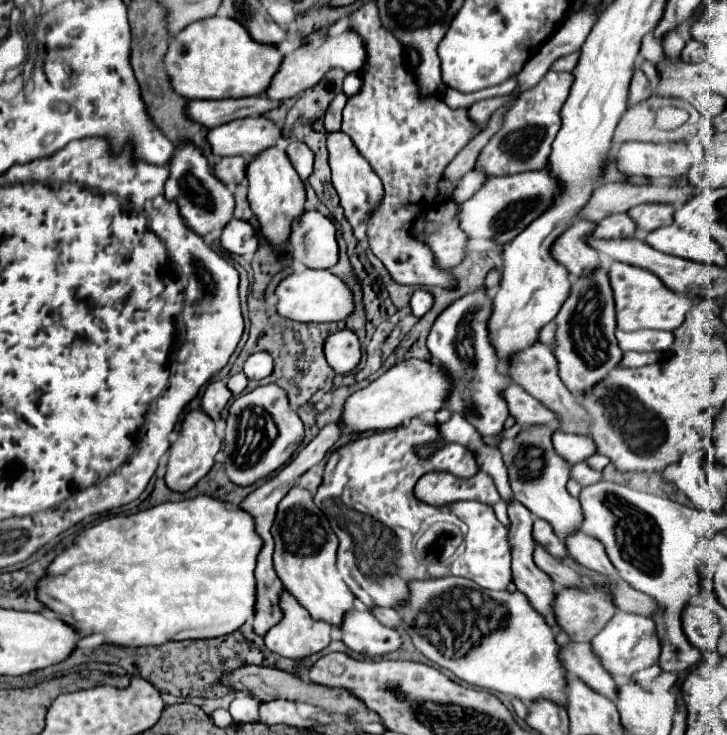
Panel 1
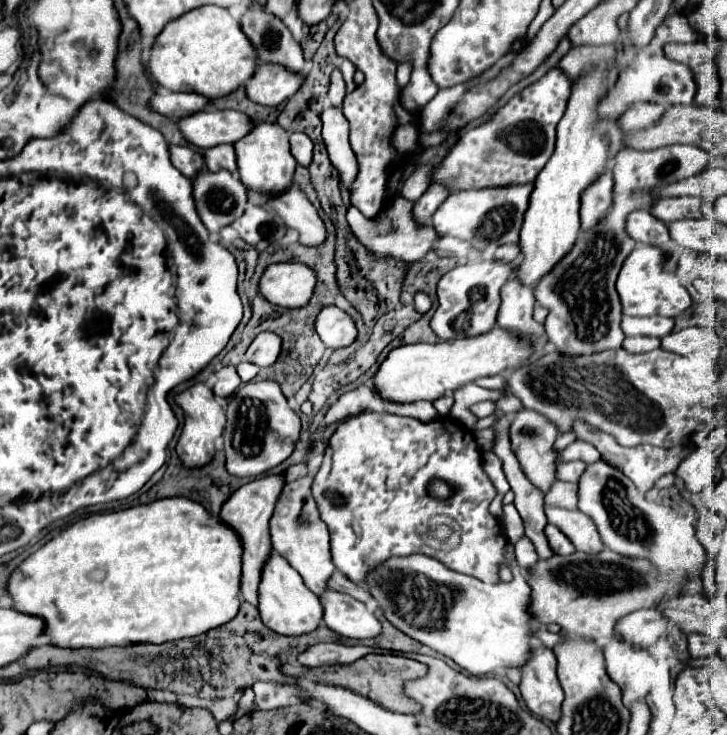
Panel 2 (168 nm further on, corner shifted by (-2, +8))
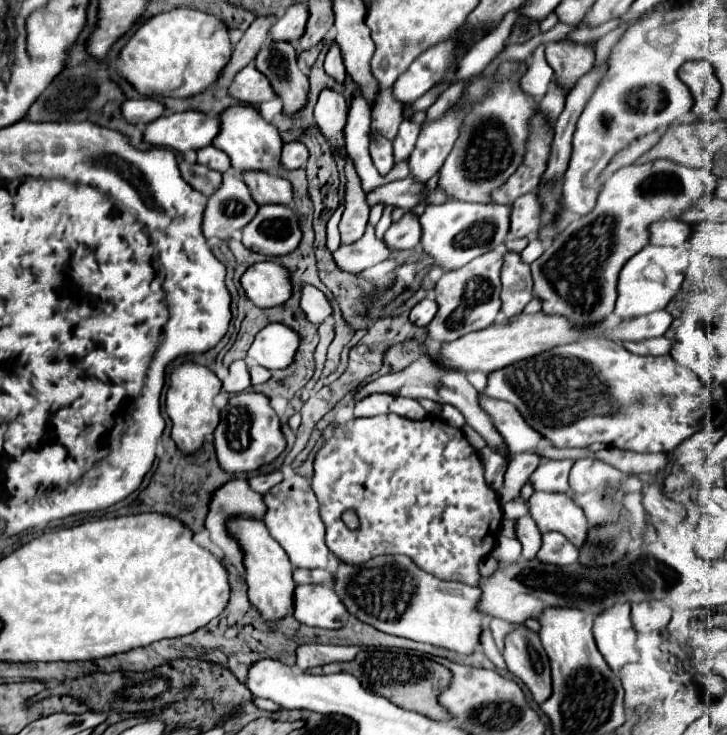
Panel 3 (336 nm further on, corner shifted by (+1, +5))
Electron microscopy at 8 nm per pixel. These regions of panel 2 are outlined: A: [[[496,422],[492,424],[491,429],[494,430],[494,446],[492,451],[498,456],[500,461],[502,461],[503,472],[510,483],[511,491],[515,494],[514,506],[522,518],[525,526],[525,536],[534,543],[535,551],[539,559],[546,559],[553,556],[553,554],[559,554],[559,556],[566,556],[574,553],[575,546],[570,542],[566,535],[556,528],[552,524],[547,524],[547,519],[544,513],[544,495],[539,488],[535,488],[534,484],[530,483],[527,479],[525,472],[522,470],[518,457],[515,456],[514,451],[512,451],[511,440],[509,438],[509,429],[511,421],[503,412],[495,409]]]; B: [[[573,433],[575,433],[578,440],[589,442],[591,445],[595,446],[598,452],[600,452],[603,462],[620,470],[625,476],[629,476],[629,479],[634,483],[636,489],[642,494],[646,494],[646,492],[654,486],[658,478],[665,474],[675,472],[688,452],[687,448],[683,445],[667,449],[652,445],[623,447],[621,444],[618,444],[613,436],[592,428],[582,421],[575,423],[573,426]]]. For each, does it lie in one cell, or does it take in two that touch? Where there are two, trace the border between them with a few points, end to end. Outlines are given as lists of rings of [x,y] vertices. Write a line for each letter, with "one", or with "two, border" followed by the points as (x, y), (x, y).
A: two, border (547, 524), (542, 530), (553, 553)
B: one

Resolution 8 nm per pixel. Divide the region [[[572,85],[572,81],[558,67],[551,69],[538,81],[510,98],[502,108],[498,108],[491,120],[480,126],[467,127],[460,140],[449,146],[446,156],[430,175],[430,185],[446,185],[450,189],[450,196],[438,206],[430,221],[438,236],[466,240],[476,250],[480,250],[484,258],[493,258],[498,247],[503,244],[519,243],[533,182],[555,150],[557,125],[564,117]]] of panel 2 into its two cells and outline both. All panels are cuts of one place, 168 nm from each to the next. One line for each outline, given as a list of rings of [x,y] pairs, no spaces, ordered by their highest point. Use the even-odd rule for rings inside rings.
[[[558,67],[510,98],[491,120],[467,127],[440,165],[431,171],[430,185],[446,185],[450,193],[474,189],[531,184],[550,160],[557,139],[557,125],[564,117],[572,81]]]
[[[533,183],[506,185],[503,188],[474,189],[450,193],[438,206],[430,221],[438,236],[454,236],[470,242],[484,258],[493,258],[499,246],[519,243]]]

